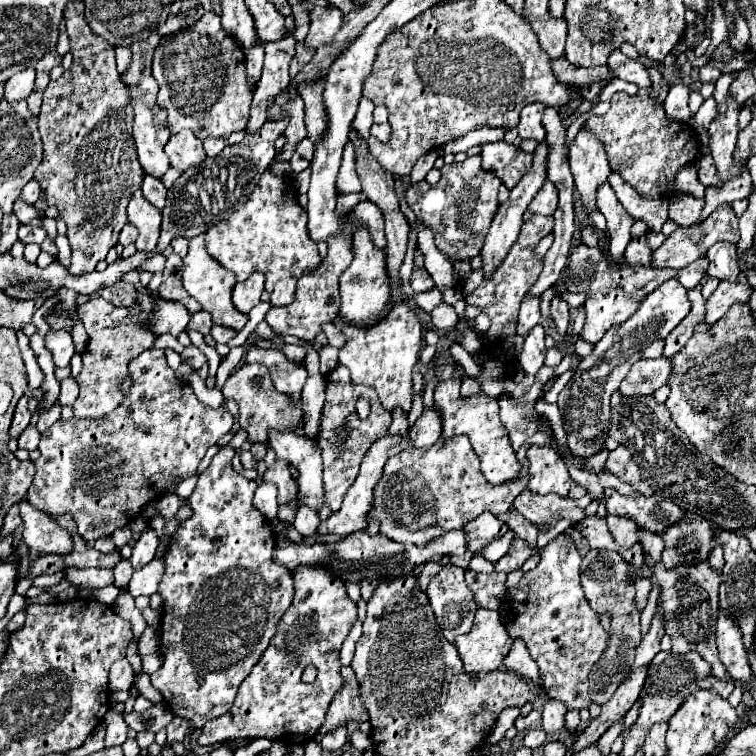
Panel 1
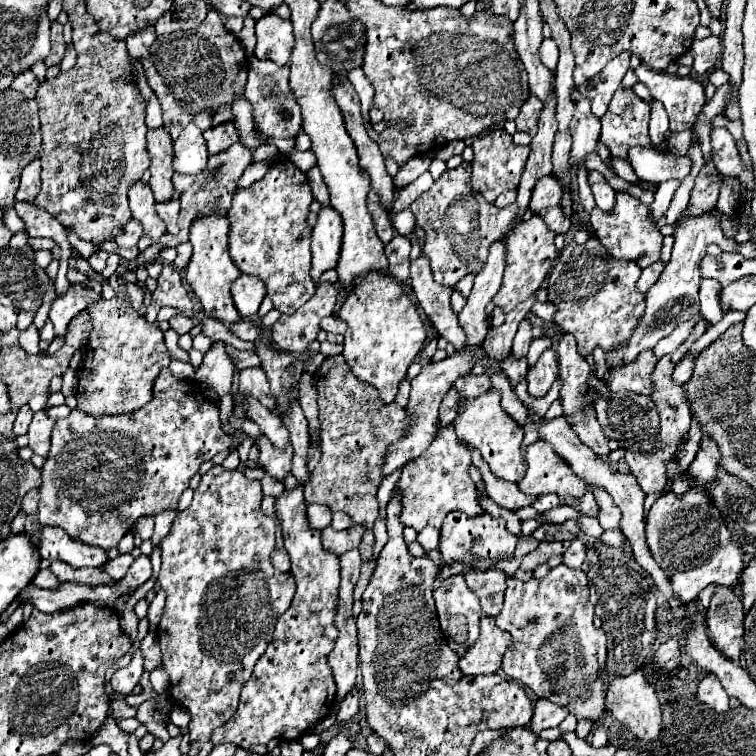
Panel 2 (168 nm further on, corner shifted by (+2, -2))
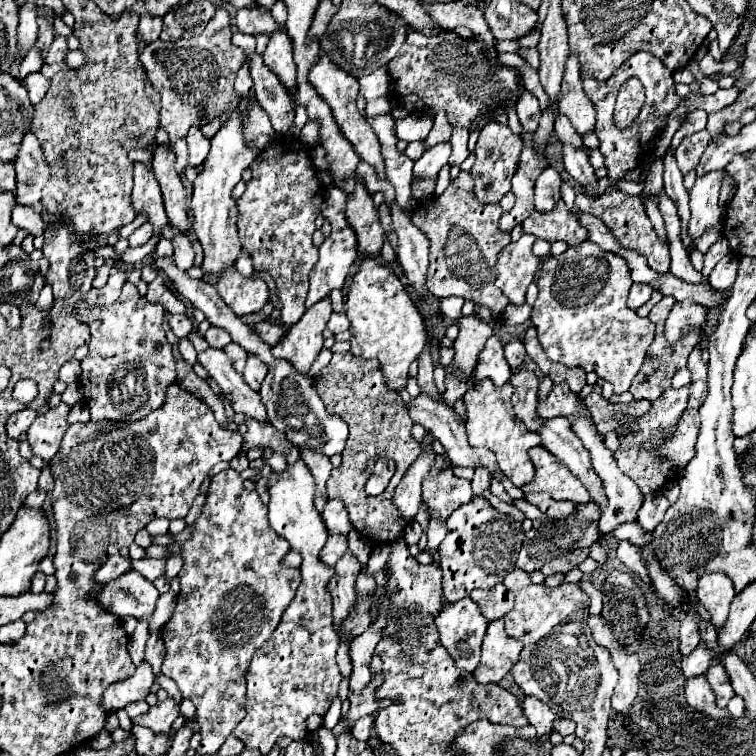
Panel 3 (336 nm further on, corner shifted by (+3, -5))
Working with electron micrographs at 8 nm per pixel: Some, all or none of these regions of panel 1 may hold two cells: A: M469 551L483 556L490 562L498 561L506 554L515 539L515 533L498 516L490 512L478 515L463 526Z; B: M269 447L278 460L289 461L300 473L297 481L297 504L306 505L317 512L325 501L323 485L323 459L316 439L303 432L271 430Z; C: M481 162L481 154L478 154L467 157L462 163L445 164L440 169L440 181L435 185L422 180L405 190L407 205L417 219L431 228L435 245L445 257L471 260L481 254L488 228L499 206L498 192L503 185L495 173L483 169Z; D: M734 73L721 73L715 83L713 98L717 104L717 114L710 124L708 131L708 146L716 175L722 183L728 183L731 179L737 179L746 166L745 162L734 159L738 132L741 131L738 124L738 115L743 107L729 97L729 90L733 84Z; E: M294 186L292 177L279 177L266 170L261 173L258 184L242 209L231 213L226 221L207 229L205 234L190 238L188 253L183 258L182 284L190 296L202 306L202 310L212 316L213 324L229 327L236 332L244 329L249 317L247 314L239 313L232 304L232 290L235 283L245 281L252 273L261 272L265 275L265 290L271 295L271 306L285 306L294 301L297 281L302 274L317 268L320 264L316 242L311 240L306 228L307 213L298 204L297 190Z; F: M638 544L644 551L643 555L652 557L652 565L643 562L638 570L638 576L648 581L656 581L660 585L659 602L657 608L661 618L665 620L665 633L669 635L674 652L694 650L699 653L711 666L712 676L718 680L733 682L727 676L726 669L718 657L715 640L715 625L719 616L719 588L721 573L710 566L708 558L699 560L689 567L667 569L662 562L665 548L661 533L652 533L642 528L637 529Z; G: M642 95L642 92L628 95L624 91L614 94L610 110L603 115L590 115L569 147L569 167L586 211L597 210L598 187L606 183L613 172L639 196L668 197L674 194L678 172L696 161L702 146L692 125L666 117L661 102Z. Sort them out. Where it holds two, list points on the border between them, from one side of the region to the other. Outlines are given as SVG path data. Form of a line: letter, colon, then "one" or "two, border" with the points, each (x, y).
A: two, border (509, 530), (487, 543), (477, 553)
B: one
C: one
D: one
E: two, border (205, 234), (204, 245), (206, 251), (222, 266), (232, 271), (237, 281)
F: one
G: two, border (583, 128), (588, 129), (602, 144), (607, 163), (612, 172)

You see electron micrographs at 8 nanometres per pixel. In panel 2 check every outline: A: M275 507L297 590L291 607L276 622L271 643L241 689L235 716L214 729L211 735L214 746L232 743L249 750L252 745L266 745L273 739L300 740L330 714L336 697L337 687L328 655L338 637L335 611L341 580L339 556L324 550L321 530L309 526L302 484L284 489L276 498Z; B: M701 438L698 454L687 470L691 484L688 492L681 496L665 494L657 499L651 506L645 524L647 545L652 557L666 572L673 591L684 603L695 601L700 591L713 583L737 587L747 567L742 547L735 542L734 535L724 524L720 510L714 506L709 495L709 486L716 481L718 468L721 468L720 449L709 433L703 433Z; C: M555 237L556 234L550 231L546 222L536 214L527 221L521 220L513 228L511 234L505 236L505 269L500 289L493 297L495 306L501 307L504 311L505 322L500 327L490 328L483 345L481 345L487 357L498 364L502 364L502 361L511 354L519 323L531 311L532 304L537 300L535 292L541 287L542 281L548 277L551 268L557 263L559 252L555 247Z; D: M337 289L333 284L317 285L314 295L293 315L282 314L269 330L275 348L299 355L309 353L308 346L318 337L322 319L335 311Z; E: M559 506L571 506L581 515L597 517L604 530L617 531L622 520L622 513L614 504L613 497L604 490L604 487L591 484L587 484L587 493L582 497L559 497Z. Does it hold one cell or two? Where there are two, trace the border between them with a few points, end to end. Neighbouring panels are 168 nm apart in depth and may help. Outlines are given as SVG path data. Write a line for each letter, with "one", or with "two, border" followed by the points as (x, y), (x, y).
A: one
B: one
C: two, border (534, 294), (532, 293), (505, 314)
D: one
E: two, border (587, 490), (591, 493), (597, 505), (597, 516)

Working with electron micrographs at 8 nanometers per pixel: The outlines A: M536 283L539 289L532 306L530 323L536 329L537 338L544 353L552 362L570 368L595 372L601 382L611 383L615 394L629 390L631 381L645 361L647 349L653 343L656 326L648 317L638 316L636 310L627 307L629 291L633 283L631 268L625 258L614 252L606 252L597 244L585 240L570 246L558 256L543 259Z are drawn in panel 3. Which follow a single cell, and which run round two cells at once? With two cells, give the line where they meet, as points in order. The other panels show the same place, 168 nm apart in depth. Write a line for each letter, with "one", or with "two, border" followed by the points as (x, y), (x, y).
A: one

